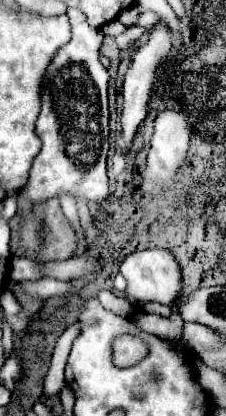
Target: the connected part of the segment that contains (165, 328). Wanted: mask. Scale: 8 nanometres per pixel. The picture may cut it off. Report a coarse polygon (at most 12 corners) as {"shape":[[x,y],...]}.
{"shape":[[177,311],[171,317],[139,313],[133,323],[147,333],[181,339],[185,323]]}

